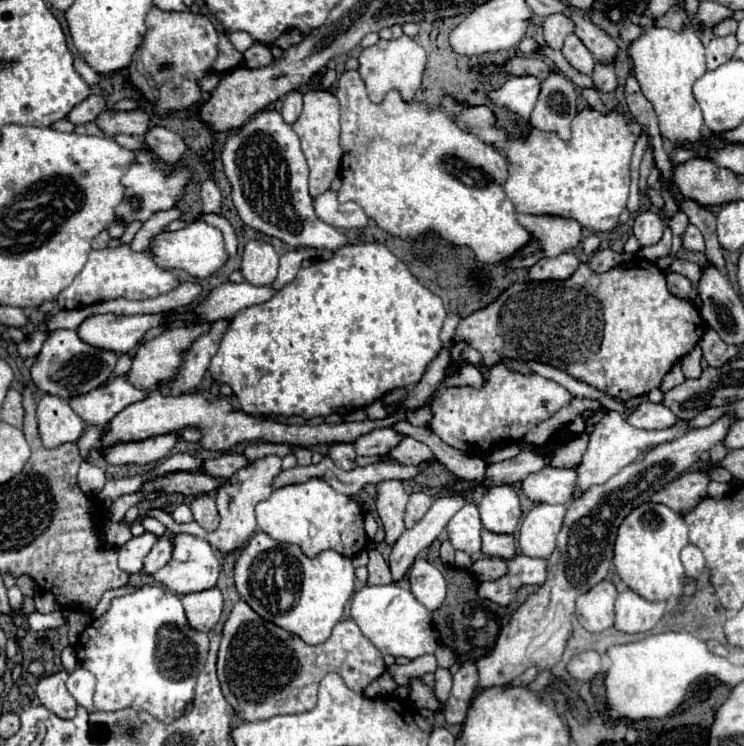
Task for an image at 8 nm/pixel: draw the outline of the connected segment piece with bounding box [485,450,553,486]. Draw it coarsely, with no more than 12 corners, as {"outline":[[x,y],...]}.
{"outline":[[521,450],[487,468],[485,486],[515,484],[549,466],[553,454]]}

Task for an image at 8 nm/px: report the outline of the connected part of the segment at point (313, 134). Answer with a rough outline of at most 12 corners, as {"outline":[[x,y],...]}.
{"outline":[[327,90],[303,96],[293,130],[311,176],[309,192],[339,174],[339,102]]}

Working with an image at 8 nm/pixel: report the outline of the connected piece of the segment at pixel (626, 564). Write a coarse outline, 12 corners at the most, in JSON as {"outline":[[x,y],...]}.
{"outline":[[639,504],[619,526],[615,572],[657,602],[681,596],[681,514]]}

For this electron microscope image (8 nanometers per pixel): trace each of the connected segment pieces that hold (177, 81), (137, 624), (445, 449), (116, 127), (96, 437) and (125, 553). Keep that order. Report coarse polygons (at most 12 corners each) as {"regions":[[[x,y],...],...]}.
{"regions":[[[147,14],[129,74],[153,112],[201,102],[217,58],[205,14]],[[165,586],[77,642],[97,712],[183,716],[209,652]],[[407,420],[393,428],[425,442],[459,480],[485,480],[485,462]],[[103,110],[95,124],[107,136],[143,136],[149,116]],[[89,426],[79,440],[83,458],[99,446],[107,426]],[[143,532],[123,544],[119,568],[127,574],[141,572],[143,560],[159,540]]]}

